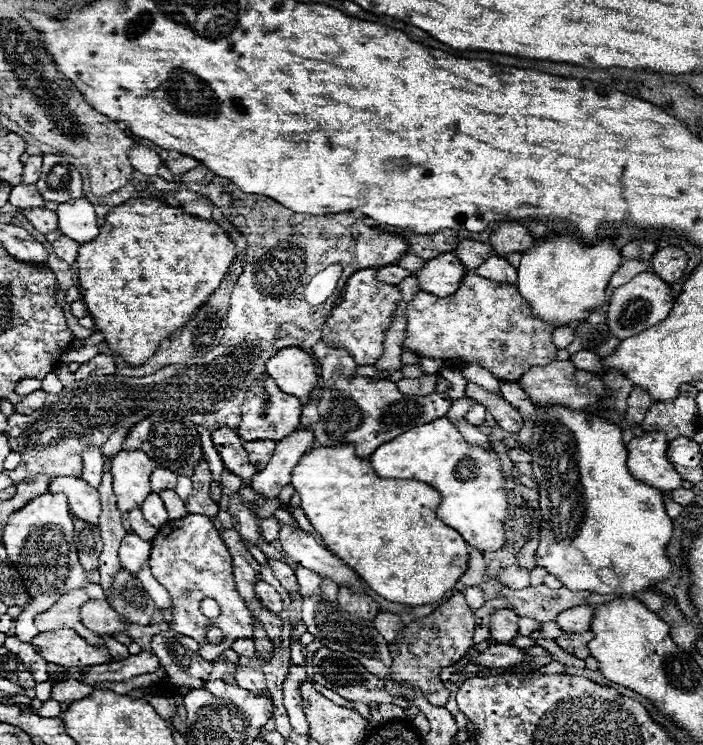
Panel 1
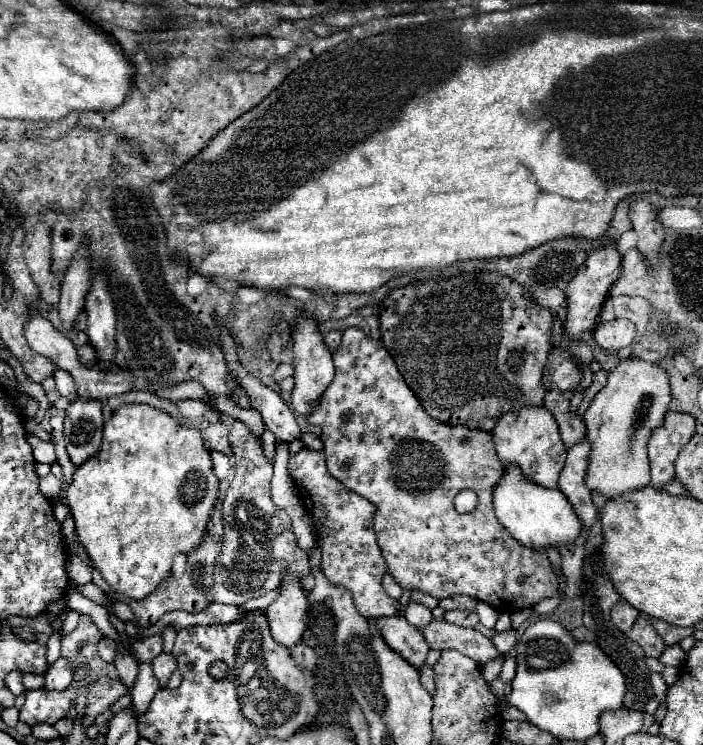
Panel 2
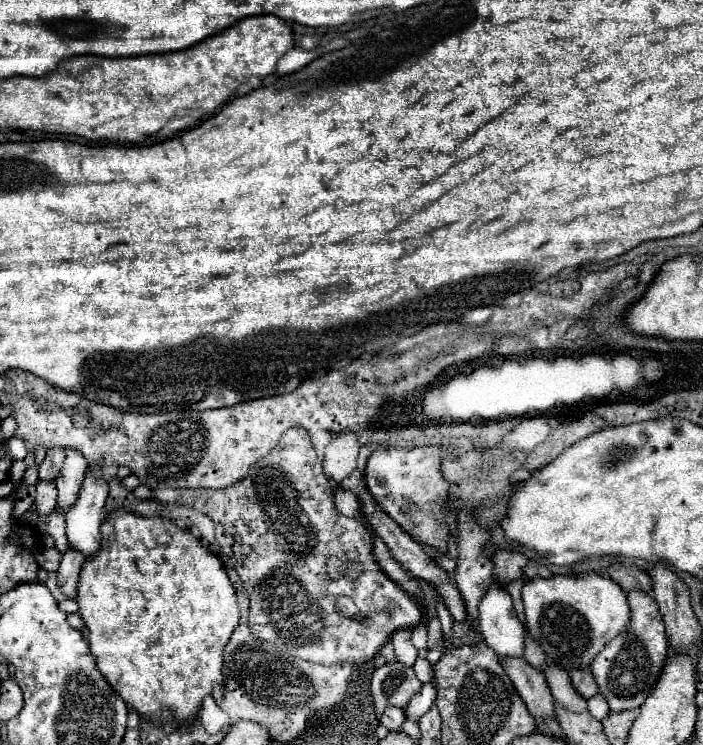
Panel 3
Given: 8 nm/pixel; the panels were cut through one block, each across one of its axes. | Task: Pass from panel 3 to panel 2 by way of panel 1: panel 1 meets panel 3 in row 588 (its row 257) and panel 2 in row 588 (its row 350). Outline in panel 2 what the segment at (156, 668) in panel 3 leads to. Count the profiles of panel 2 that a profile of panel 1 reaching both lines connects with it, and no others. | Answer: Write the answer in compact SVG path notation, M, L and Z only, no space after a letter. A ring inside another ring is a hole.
M122 404L112 412L112 416L104 422L104 438L102 438L102 446L98 448L98 454L94 454L94 458L88 458L82 466L76 468L76 472L72 476L72 482L66 488L66 500L68 500L68 506L70 506L72 516L74 516L76 534L80 538L80 542L84 544L90 560L102 572L104 580L110 584L110 588L114 592L124 594L124 596L134 598L134 600L142 600L142 598L146 598L148 594L152 594L156 590L158 582L162 582L170 574L172 558L178 552L188 554L202 542L202 538L206 534L206 524L210 520L210 512L212 512L212 508L216 504L216 498L218 498L218 478L214 476L210 450L208 450L200 430L186 428L176 418L172 418L170 414L162 412L160 408L148 406L148 404Z

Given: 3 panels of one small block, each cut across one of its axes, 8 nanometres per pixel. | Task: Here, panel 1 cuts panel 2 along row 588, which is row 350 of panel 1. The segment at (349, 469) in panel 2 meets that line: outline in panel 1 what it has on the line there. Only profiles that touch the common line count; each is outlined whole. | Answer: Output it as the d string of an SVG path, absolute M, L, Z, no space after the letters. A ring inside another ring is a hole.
M470 272L452 296L438 298L428 292L414 296L408 304L408 328L402 346L428 358L462 364L478 362L498 380L518 380L530 366L544 366L556 358L558 348L552 344L552 332L554 324L530 316L530 308L518 296L516 286L498 284Z

